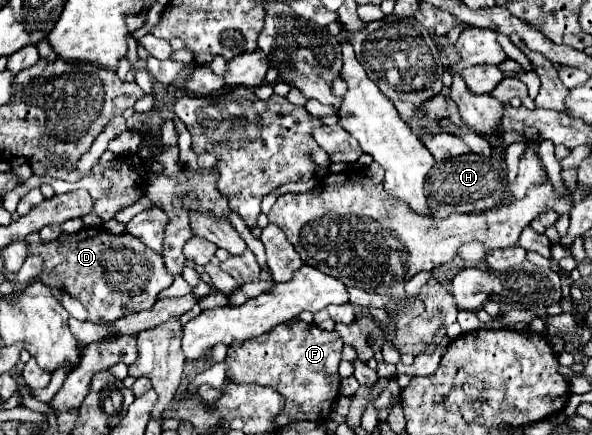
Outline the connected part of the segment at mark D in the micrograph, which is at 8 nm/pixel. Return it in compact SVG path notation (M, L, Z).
M84 227L78 233L62 233L56 241L44 243L38 233L30 233L26 237L28 255L42 257L42 273L34 279L40 279L46 287L54 287L60 291L68 291L72 297L80 299L88 311L88 321L92 323L112 323L120 317L138 313L142 309L152 309L152 305L158 301L160 291L172 285L174 277L164 269L164 261L158 253L148 249L138 237L132 237L130 233L110 233L104 227Z

